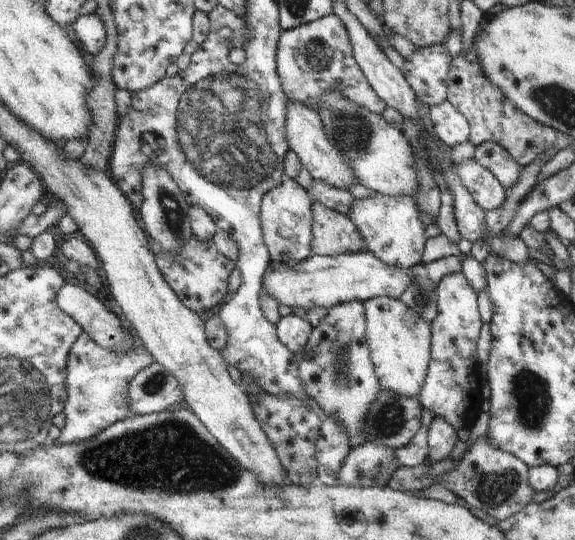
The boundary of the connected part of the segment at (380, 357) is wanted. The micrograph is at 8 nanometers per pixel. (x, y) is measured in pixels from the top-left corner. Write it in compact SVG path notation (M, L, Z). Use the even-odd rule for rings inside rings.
M365 299L366 339L374 373L381 389L396 397L417 398L430 359L430 325L399 299Z

